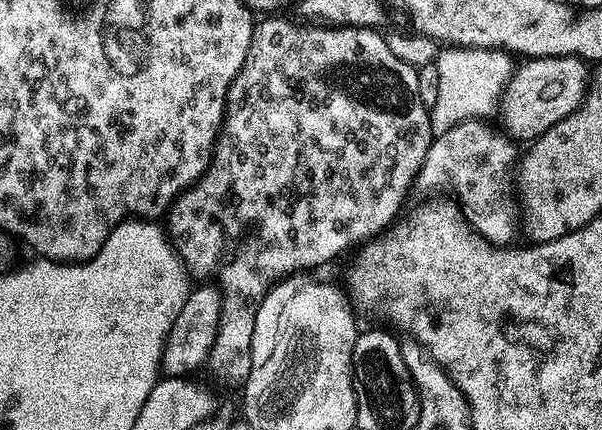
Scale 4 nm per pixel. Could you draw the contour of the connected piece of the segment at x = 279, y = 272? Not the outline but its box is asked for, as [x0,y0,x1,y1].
[166,16,434,386]

